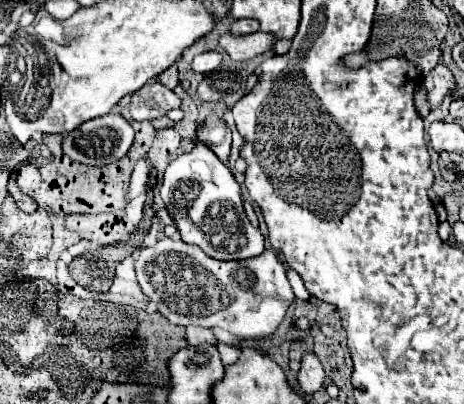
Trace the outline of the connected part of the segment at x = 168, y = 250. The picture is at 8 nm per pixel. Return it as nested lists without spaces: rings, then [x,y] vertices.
[[[164,238],[152,248],[138,250],[134,270],[136,270],[136,278],[142,292],[150,298],[150,302],[156,304],[158,312],[166,316],[172,324],[180,324],[180,326],[194,324],[202,328],[218,326],[222,330],[232,332],[238,338],[266,338],[274,334],[288,306],[294,302],[294,292],[290,288],[284,264],[274,250],[264,250],[260,256],[250,258],[250,260],[218,262],[218,260],[208,258],[198,248],[184,244],[182,240]]]

